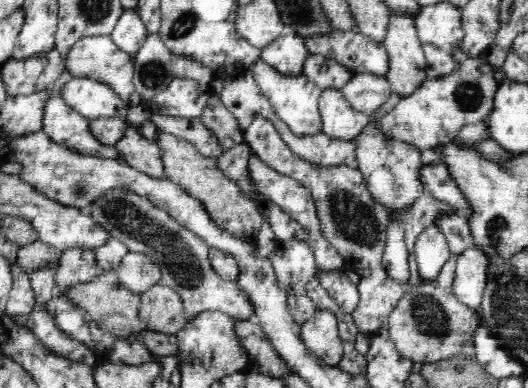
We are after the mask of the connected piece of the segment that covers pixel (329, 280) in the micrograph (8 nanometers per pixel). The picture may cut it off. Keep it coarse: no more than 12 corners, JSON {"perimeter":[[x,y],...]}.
{"perimeter":[[347,271],[322,274],[319,282],[338,303],[353,314],[362,296]]}

